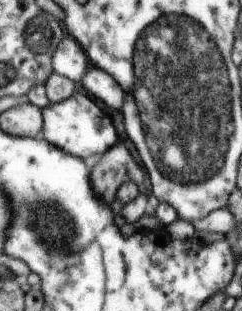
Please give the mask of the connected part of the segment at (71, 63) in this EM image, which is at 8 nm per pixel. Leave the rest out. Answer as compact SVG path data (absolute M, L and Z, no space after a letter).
M64 37L51 56L51 67L60 76L78 84L86 73L86 56L72 37Z

